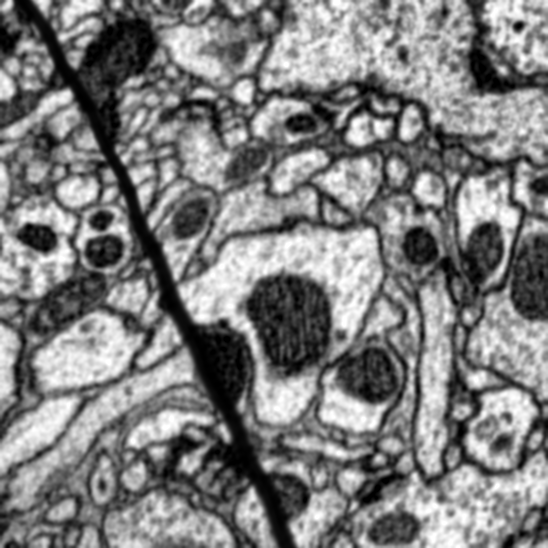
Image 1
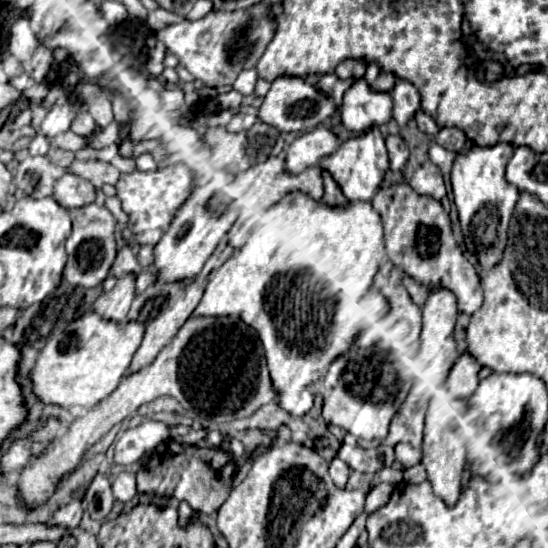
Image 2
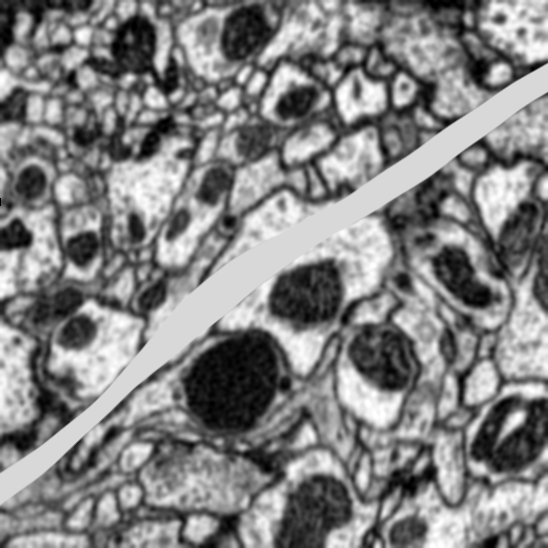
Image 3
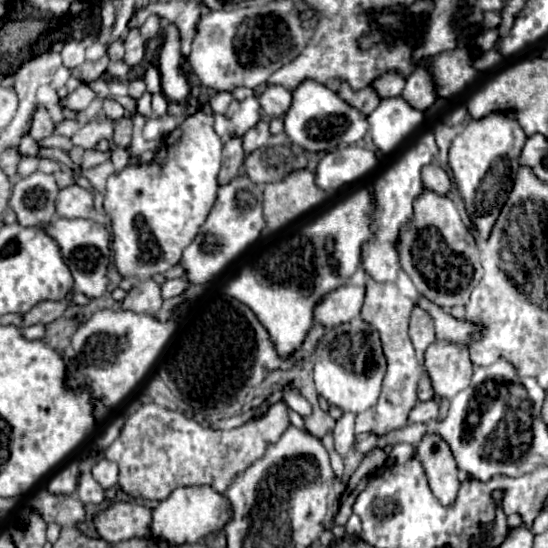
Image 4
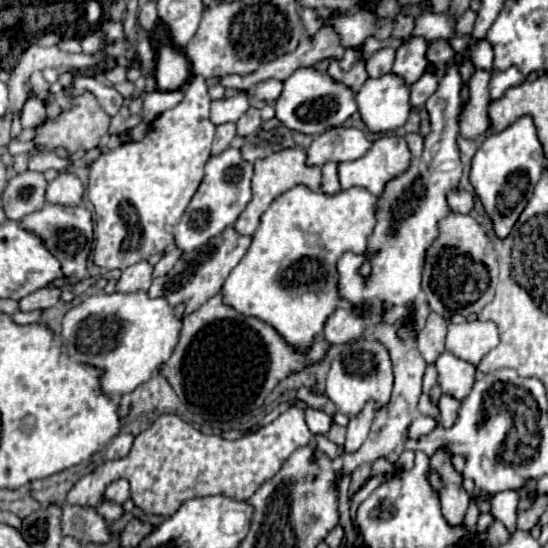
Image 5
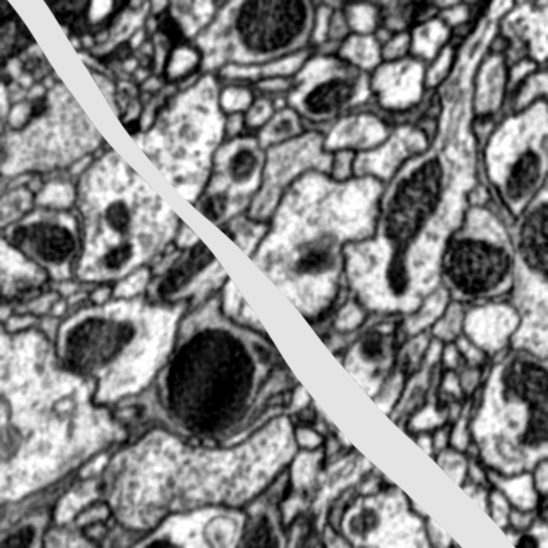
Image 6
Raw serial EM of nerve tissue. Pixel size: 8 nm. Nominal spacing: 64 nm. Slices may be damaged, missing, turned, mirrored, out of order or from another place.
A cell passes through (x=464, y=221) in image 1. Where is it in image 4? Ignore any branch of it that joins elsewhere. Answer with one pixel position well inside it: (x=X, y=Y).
(x=484, y=158)

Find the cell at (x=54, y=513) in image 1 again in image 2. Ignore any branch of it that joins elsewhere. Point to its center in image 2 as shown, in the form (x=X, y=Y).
(x=71, y=516)

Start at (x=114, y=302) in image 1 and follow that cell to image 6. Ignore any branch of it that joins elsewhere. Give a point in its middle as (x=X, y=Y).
(x=132, y=287)

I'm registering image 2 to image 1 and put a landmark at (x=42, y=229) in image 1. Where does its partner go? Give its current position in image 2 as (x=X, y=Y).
(x=37, y=231)

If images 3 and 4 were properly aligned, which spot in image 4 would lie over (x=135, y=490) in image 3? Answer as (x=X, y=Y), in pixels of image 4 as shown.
(x=111, y=467)

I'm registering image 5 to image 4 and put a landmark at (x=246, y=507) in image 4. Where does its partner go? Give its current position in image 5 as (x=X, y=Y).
(x=255, y=517)

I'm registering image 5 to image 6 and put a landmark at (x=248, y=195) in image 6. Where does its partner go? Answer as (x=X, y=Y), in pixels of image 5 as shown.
(x=241, y=200)

